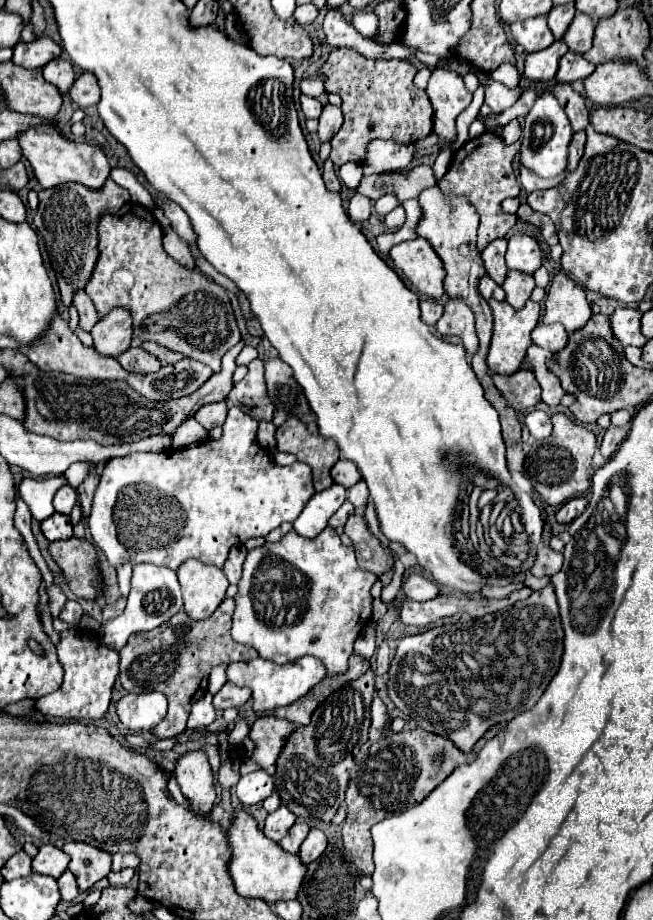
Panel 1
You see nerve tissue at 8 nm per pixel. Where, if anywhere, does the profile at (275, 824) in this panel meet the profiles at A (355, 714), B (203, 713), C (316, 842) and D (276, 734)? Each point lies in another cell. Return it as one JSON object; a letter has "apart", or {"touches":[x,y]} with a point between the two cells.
{"A":{"touches":[289,809]},"B":"apart","C":"apart","D":"apart"}

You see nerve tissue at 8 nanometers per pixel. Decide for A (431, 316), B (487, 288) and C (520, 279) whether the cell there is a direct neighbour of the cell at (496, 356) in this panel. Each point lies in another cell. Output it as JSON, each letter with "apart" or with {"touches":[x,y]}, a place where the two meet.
{"A":"apart","B":{"touches":[495,299]},"C":{"touches":[516,307]}}

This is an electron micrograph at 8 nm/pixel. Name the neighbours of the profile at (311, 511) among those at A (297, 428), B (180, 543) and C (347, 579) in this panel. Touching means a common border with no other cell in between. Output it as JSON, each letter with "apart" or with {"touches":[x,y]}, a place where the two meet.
{"A":{"touches":[325,489]},"B":{"touches":[304,507]},"C":{"touches":[308,537]}}

